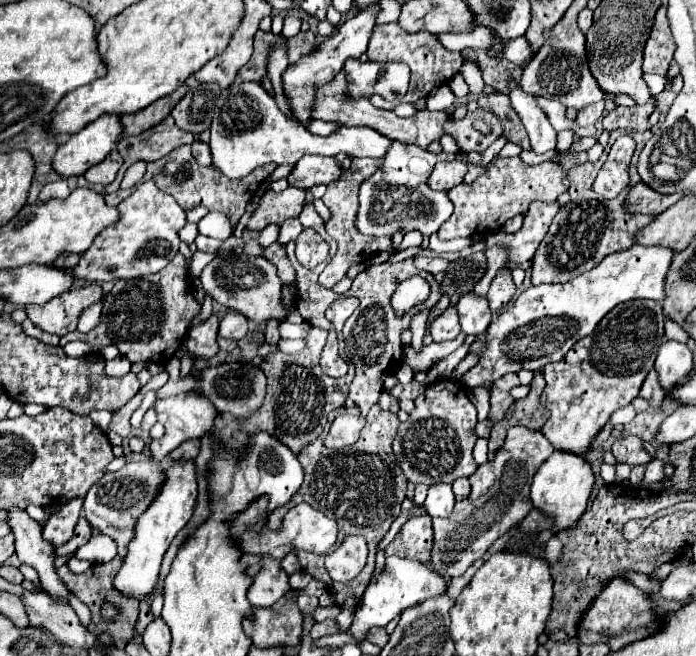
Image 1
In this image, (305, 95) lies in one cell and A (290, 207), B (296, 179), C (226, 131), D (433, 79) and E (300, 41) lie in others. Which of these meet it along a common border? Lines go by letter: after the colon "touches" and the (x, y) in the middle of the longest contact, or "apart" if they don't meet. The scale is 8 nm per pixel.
A: apart
B: apart
C: touches (301, 124)
D: touches (369, 38)
E: touches (304, 55)

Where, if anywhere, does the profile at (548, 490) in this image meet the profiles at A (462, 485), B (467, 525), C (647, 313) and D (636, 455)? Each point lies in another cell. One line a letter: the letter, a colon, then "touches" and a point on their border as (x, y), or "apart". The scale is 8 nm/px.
A: apart
B: touches (532, 479)
C: touches (570, 452)
D: apart

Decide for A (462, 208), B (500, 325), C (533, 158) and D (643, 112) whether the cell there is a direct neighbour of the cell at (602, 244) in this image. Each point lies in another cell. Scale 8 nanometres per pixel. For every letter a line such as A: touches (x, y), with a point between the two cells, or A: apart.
A: touches (568, 180)
B: touches (594, 266)
C: apart
D: touches (630, 129)

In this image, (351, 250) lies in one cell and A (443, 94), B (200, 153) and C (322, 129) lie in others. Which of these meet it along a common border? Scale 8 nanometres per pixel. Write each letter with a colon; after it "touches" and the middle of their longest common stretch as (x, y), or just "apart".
A: apart
B: apart
C: apart

